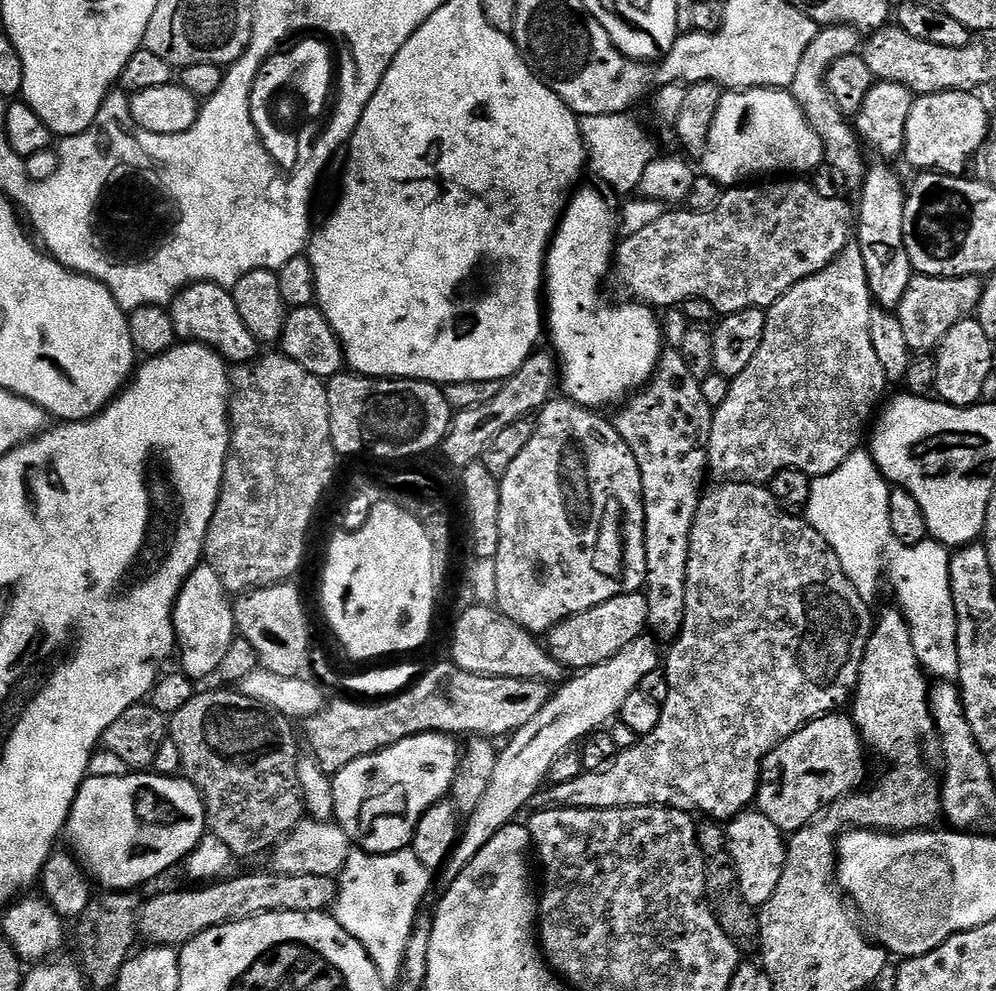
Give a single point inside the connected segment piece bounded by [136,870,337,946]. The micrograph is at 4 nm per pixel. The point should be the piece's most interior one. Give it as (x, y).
(173, 919)

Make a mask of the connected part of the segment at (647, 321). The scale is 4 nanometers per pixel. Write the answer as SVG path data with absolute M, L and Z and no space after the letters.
M580 186L571 193L556 235L548 245L544 280L546 281L546 332L552 335L551 351L558 361L558 388L567 399L593 410L611 409L644 387L660 367L660 357L666 348L661 321L657 313L643 302L611 304L600 293L604 279L614 268L618 247L618 216L608 205L601 189Z

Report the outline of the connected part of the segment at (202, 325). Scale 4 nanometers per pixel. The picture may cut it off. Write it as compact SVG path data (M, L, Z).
M190 284L170 305L177 341L195 342L214 349L229 365L248 364L261 355L261 345L246 330L229 289L220 284Z

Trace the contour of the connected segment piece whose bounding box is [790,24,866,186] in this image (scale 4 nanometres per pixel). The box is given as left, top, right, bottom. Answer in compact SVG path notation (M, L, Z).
M829 24L821 27L816 33L814 42L810 42L806 54L802 54L802 62L798 65L798 74L794 74L791 86L792 97L798 102L802 114L807 118L814 134L818 136L824 147L826 164L833 169L841 181L849 180L853 186L864 179L865 164L860 162L862 144L858 139L849 117L842 115L834 98L830 98L828 87L824 84L824 75L838 58L853 55L861 47L862 36L849 24Z

